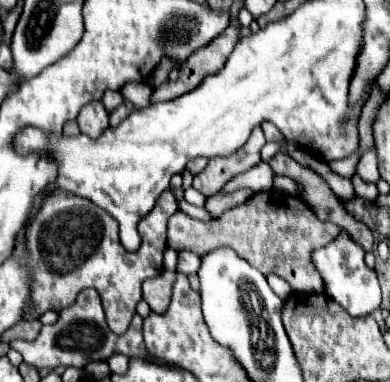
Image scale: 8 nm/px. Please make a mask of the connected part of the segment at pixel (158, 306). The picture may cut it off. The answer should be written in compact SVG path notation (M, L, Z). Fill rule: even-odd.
M164 270L156 278L143 282L143 300L153 312L163 312L169 306L176 272Z

